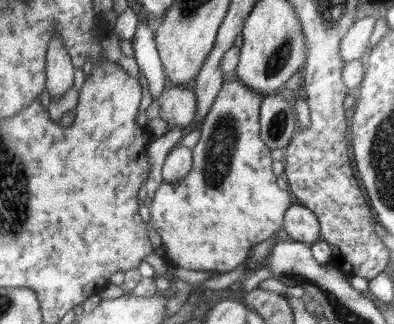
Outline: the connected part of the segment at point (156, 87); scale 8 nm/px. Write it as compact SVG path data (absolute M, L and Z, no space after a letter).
M139 20L135 34L131 39L134 49L134 59L138 62L138 68L148 82L150 97L152 100L160 98L166 90L164 85L165 72L159 59L159 52L155 44L155 35L148 28L148 24Z

